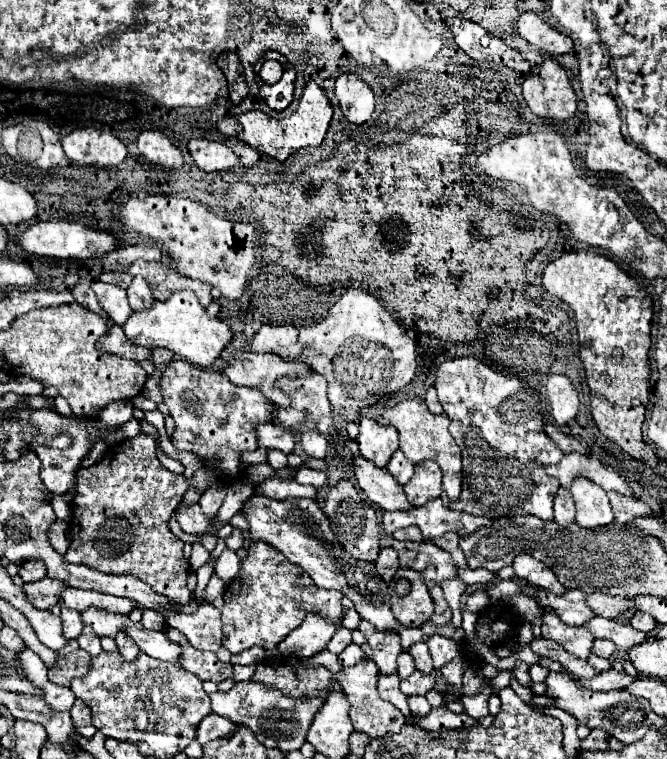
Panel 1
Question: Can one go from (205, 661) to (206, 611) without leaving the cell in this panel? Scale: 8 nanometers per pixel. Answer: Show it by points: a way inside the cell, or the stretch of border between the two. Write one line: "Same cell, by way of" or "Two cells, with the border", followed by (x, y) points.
Two cells, with the border (167, 627), (176, 628), (176, 630), (182, 632), (182, 634), (190, 641), (190, 644), (192, 644), (194, 648), (216, 653)

